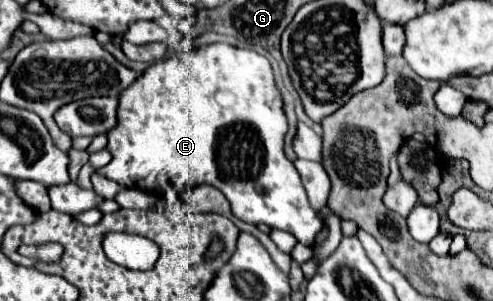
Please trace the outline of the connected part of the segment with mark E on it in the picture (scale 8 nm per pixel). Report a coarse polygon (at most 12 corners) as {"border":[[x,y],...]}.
{"border":[[209,44],[119,94],[97,172],[219,188],[313,246],[271,64]]}

